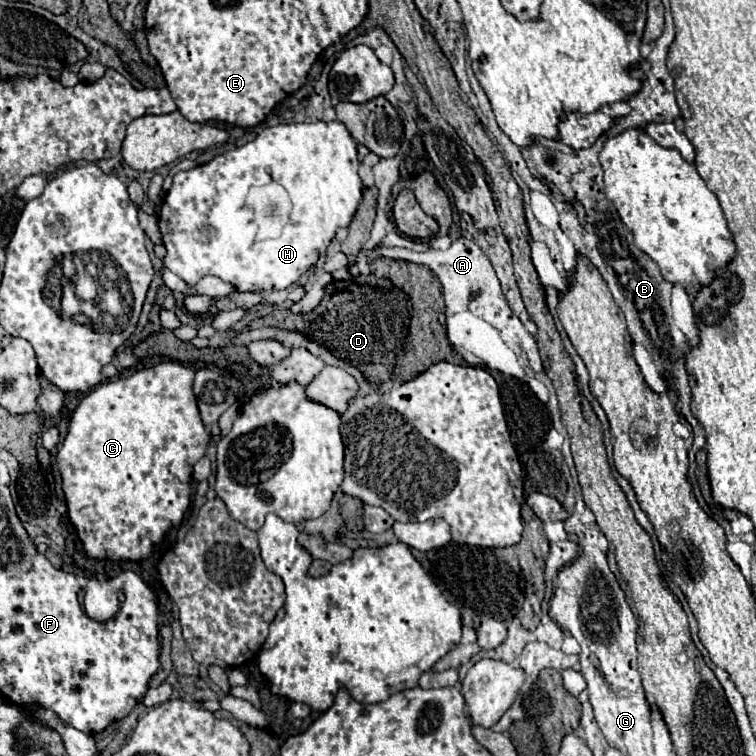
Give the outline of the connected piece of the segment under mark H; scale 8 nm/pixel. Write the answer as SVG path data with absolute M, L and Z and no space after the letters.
M303 122L303 124L277 124L271 128L265 128L253 142L247 142L245 146L239 146L231 152L225 152L217 158L213 158L207 164L195 166L191 170L179 172L173 176L173 184L169 192L165 194L161 208L159 208L159 230L163 234L163 246L167 248L167 254L163 258L163 264L175 272L187 286L195 286L203 276L215 274L223 282L229 282L235 286L237 292L261 292L261 290L283 290L295 284L327 250L329 242L335 238L335 232L339 228L345 228L351 224L353 214L357 212L357 206L363 196L363 182L357 174L359 160L357 160L357 144L347 132L347 128L341 122Z

